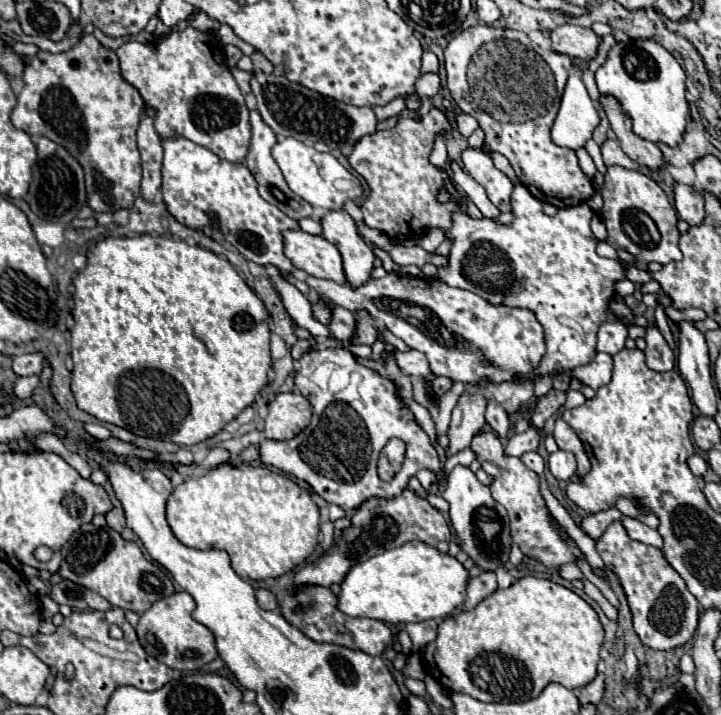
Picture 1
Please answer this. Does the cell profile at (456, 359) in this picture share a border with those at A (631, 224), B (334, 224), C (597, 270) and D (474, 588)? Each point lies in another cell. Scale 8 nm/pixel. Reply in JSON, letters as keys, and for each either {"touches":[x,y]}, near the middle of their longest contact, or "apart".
{"A":"apart","B":{"touches":[360,284]},"C":{"touches":[509,306]},"D":"apart"}

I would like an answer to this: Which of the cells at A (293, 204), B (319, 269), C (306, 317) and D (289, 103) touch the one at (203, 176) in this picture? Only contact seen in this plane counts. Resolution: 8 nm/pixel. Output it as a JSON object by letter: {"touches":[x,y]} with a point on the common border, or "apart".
{"A":{"touches":[265,198]},"B":{"touches":[283,243]},"C":{"touches":[276,267]},"D":"apart"}

